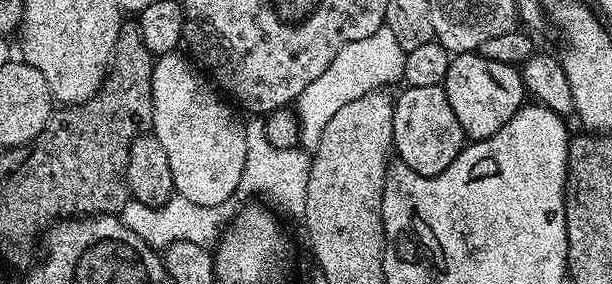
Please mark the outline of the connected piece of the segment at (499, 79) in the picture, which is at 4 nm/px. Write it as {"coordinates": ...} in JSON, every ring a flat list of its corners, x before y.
{"coordinates":[[478,51,454,54,442,87,468,142,484,141,489,135,497,135,525,104,522,72,516,66,485,59]]}

